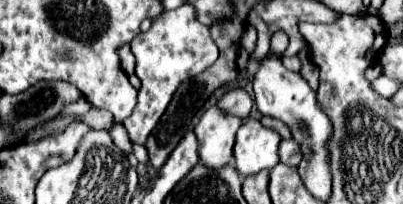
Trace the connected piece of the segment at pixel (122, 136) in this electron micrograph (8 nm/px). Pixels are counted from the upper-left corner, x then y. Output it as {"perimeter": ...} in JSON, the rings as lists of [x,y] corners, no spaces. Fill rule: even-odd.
{"perimeter":[[[118,123],[114,129],[112,129],[112,139],[114,139],[114,143],[116,143],[116,147],[120,147],[122,151],[126,151],[126,155],[128,155],[128,159],[130,159],[130,163],[132,165],[138,165],[138,159],[134,157],[134,153],[132,153],[132,143],[130,143],[130,137],[128,137],[128,131],[124,129],[124,125],[122,123]]]}

